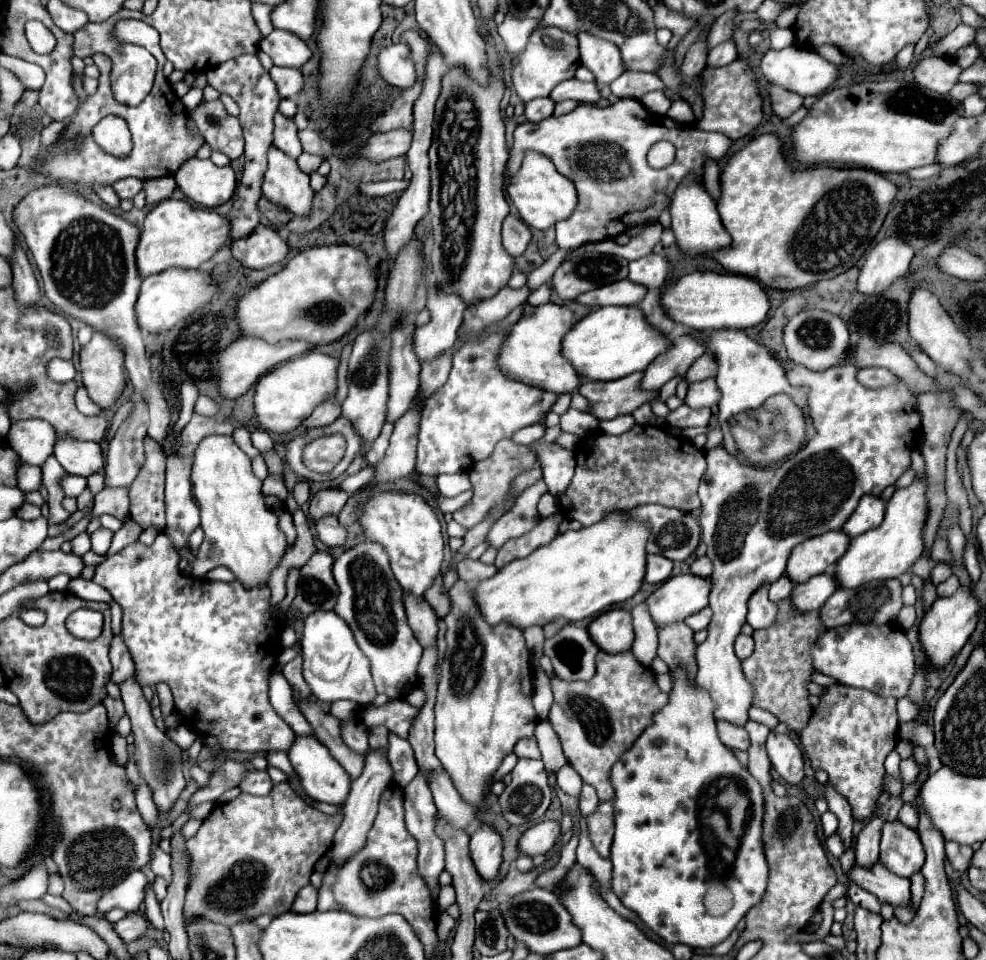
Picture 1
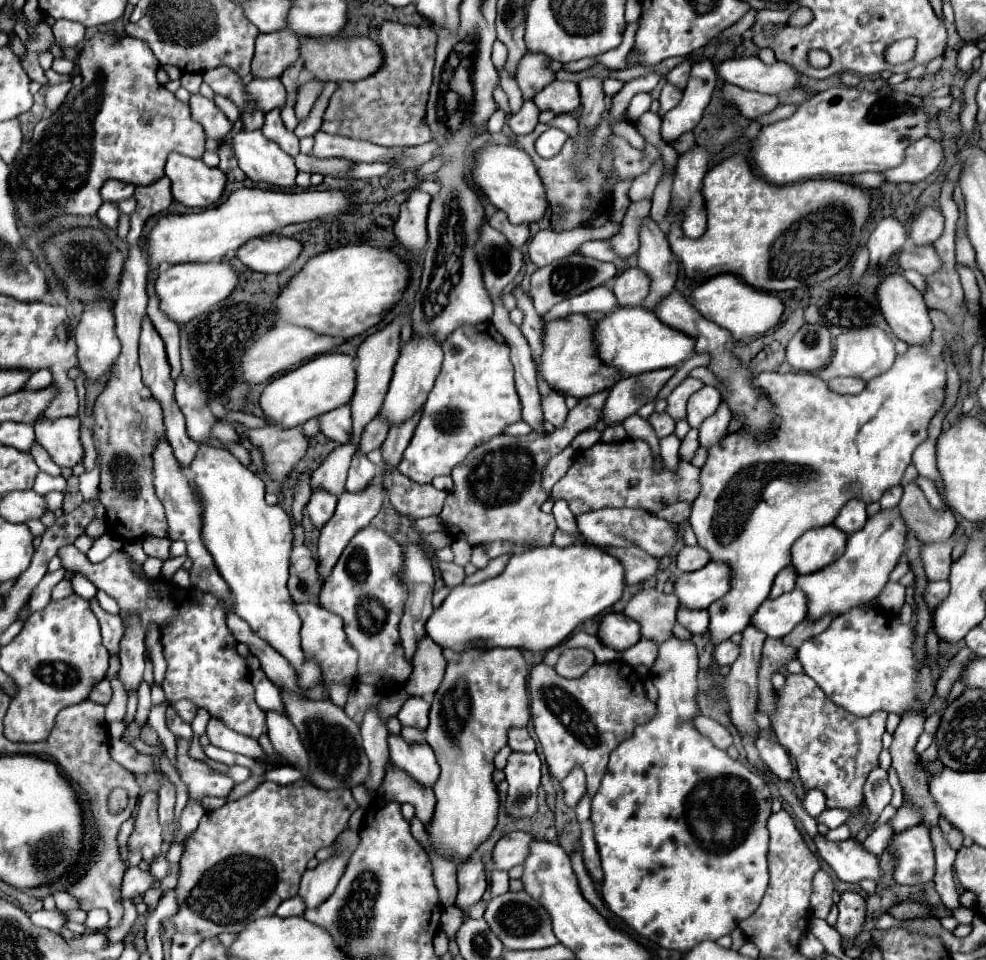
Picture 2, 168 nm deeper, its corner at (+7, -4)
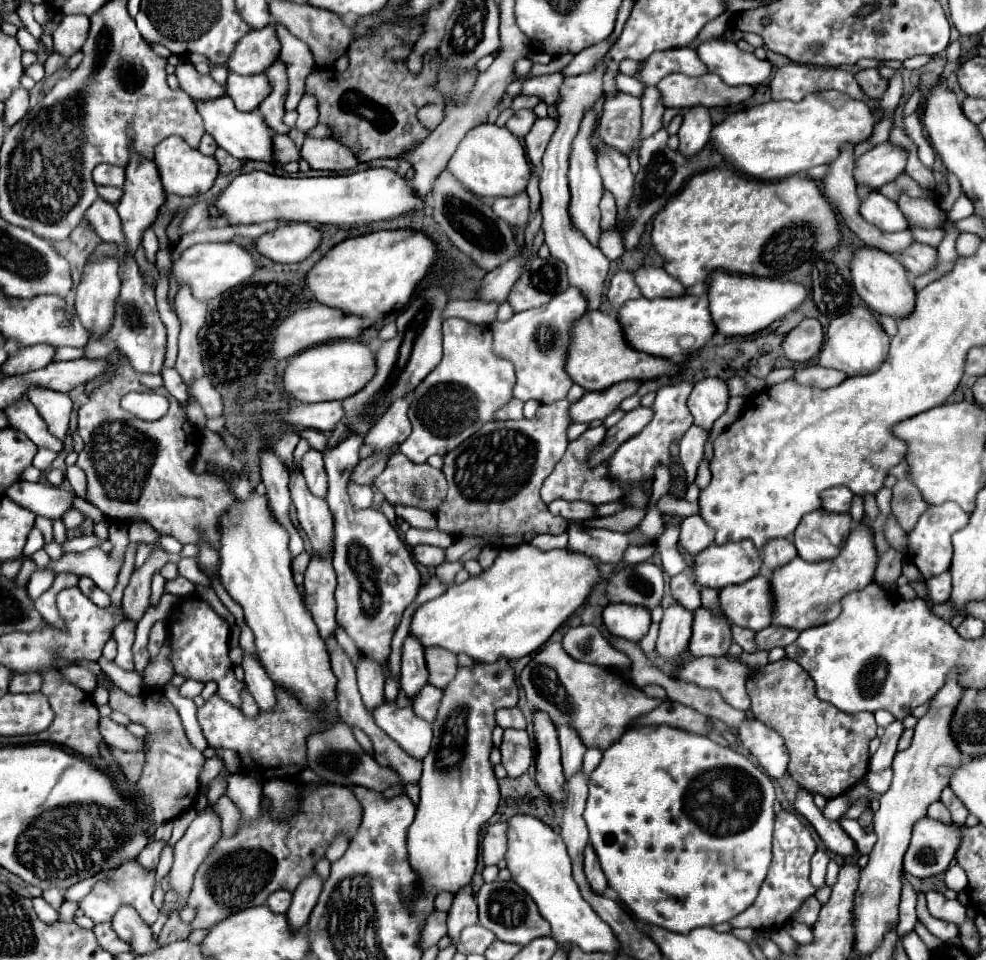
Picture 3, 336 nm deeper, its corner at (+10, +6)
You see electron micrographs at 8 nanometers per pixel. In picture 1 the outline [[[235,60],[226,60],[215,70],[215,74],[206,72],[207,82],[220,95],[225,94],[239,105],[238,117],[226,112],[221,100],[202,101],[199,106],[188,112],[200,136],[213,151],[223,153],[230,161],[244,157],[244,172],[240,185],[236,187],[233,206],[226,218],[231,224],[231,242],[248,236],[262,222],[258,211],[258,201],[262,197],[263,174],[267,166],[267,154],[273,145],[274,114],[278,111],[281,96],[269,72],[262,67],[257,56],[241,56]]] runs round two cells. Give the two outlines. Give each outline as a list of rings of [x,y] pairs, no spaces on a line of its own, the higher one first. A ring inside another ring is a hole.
[[[241,56],[235,60],[226,60],[215,70],[215,74],[206,72],[207,82],[211,84],[220,95],[225,94],[235,100],[239,105],[238,120],[244,136],[244,172],[240,185],[236,187],[233,197],[233,206],[226,218],[231,224],[231,242],[248,236],[253,229],[262,222],[258,211],[258,201],[262,197],[263,174],[267,166],[267,154],[273,145],[274,114],[278,111],[281,96],[275,82],[271,80],[269,72],[262,67],[257,56]]]
[[[221,100],[202,101],[188,112],[200,136],[213,151],[223,153],[230,161],[244,155],[244,136],[238,117],[226,112]]]

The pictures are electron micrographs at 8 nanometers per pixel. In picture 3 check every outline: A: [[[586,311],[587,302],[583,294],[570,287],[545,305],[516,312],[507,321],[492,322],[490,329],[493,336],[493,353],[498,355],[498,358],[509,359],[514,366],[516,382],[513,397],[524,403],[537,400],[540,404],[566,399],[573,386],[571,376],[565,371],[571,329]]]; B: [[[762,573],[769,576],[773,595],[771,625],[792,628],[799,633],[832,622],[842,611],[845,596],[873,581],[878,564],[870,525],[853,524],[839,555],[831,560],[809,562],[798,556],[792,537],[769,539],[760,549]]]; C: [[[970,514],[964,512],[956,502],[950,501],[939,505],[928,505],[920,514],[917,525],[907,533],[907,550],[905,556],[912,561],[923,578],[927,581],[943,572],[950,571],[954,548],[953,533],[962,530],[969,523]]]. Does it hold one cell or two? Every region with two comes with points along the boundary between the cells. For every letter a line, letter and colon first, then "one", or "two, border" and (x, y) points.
A: one
B: two, border (797, 555), (790, 561), (777, 567), (769, 576)
C: one

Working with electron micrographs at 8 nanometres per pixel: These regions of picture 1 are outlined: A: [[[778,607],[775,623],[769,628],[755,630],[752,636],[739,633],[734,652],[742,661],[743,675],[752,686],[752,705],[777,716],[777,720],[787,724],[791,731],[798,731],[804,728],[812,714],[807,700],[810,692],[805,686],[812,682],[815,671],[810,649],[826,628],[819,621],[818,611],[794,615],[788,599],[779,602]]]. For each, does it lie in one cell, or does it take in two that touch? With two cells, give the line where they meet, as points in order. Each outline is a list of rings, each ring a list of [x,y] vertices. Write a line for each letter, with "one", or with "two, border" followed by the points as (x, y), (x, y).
A: two, border (752, 636), (753, 650), (750, 656), (742, 661)

